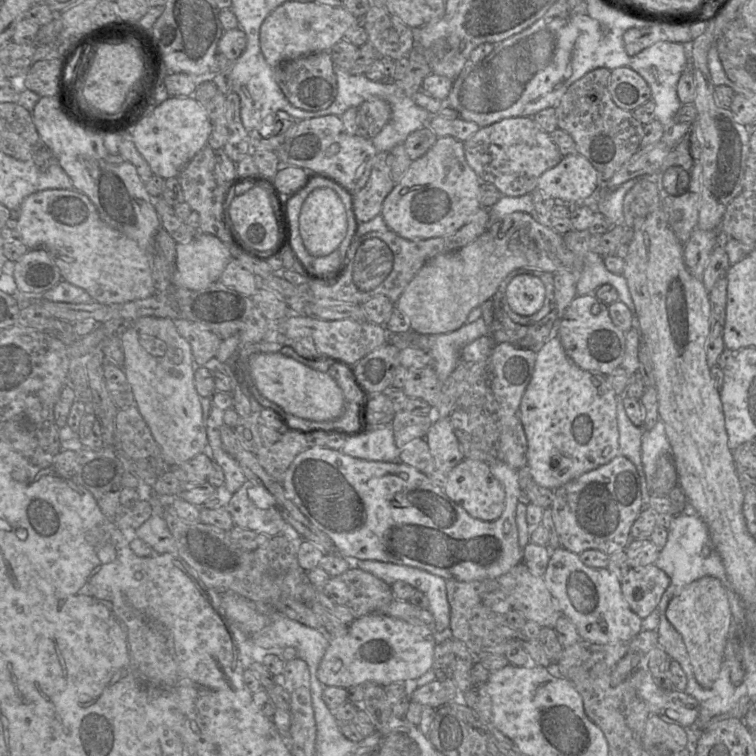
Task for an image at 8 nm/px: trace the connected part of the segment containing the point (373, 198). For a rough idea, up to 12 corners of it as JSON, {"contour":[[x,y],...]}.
{"contour":[[377,152],[367,184],[355,192],[358,223],[381,214],[396,185],[388,152]]}

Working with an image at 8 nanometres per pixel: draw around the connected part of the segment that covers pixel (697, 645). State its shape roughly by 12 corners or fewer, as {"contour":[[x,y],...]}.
{"contour":[[711,576],[669,601],[695,679],[710,688],[739,636],[727,589]]}

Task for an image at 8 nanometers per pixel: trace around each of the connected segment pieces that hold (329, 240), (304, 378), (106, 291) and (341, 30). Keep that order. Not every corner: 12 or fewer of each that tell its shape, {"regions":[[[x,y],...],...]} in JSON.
{"regions":[[[336,192],[305,199],[299,233],[315,257],[334,252],[347,233]],[[280,353],[250,354],[260,394],[323,422],[344,406],[328,373]],[[46,189],[14,212],[94,302],[156,293],[150,252],[75,189]],[[286,1],[261,25],[276,67],[329,51],[359,18],[343,6]]]}

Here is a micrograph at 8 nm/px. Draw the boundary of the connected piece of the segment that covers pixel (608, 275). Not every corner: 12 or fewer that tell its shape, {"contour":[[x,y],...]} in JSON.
{"contour":[[588,251],[578,275],[578,296],[612,285],[635,314],[627,280]]}

